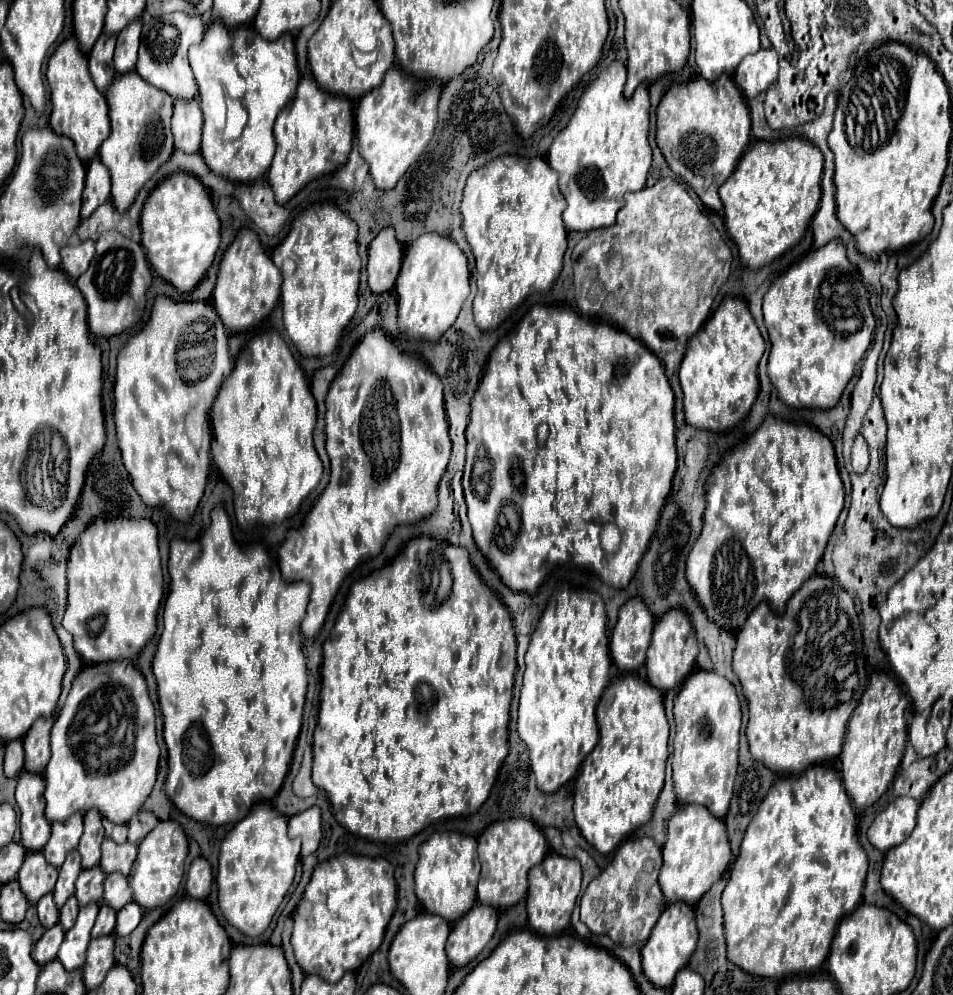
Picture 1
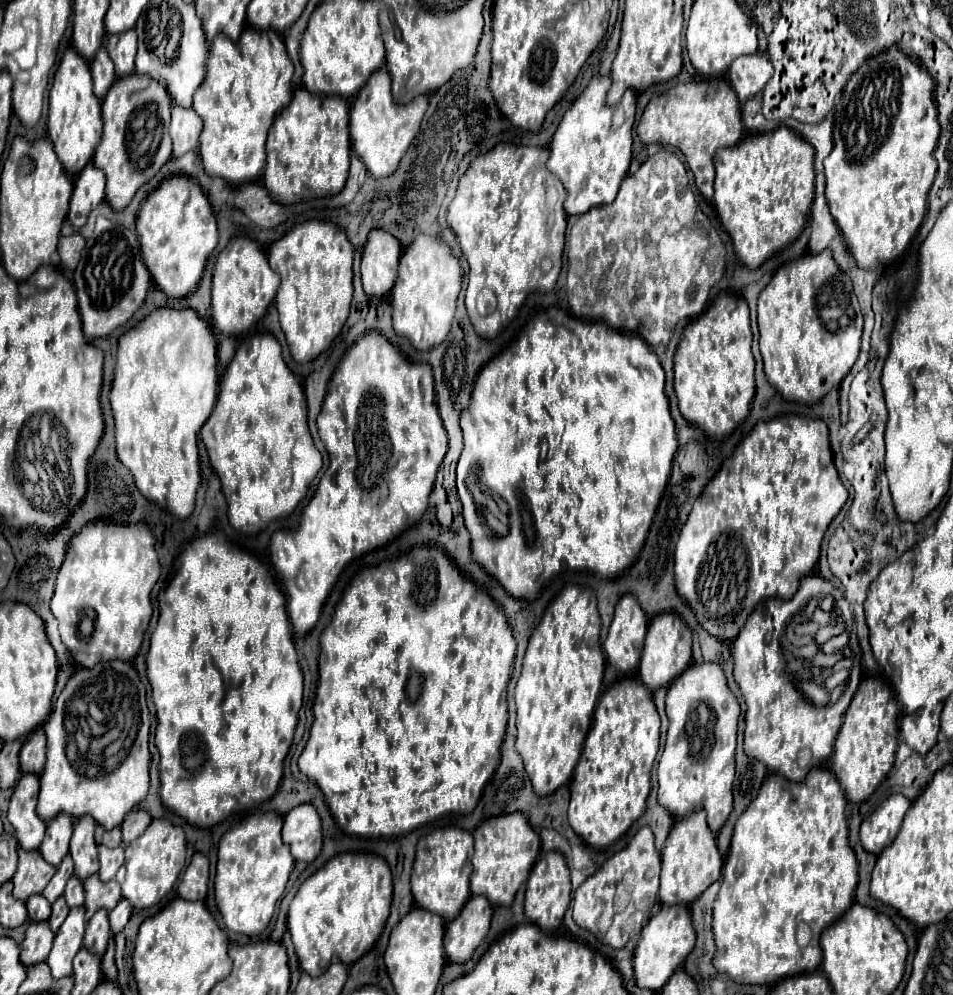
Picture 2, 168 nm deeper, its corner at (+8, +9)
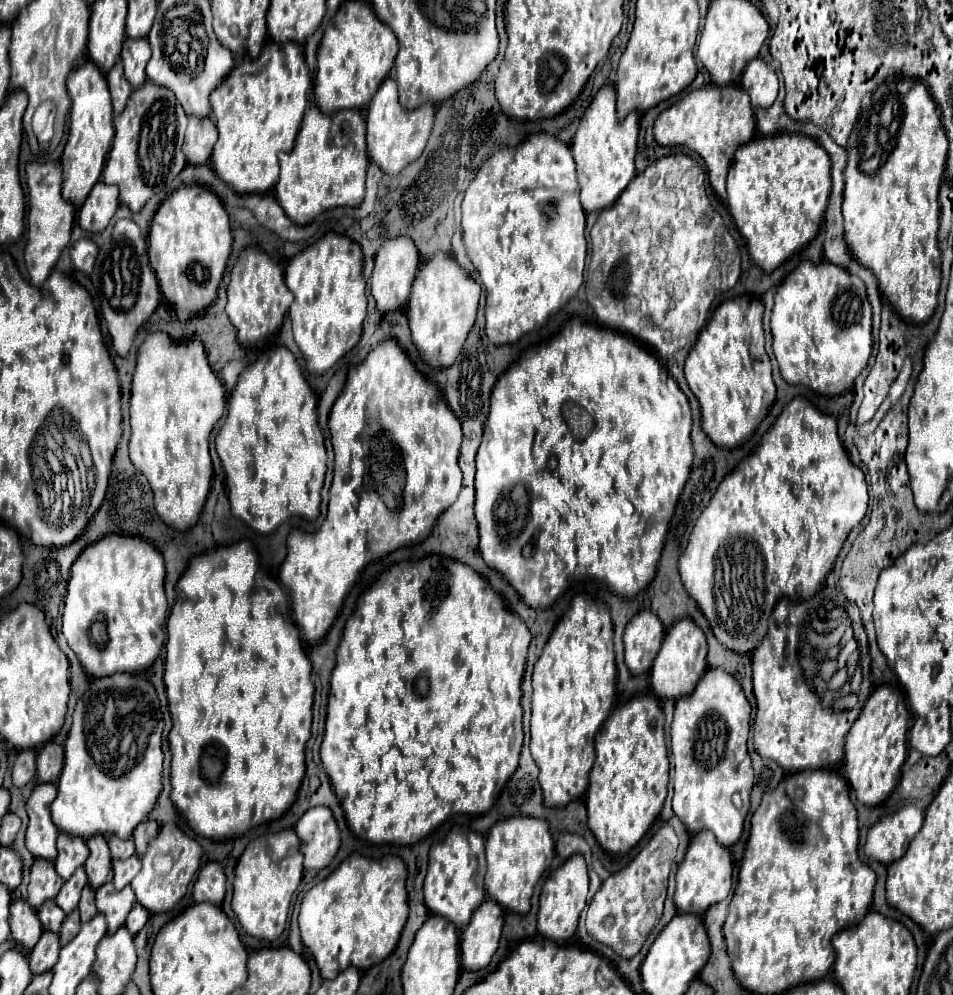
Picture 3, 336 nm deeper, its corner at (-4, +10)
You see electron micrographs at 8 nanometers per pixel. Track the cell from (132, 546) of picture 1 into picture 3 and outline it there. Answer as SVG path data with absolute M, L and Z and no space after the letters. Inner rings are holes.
M111 534L99 542L87 546L71 568L71 580L67 586L65 610L63 610L63 634L69 648L77 654L83 670L93 678L111 676L115 672L137 674L153 666L165 644L163 624L167 620L167 598L163 590L165 564L163 554L149 542L129 536Z

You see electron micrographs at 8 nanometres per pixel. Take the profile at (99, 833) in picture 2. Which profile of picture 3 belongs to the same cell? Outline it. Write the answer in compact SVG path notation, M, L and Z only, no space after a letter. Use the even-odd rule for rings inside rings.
M109 836L107 838L109 842L109 848L111 848L111 858L113 860L119 860L119 858L129 858L135 854L135 846L133 846L133 840L121 840L117 836Z

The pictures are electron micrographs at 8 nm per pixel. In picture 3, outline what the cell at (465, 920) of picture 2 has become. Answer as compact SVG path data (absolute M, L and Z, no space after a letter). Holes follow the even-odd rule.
M485 900L479 910L471 916L469 926L461 932L461 968L477 972L489 966L493 954L499 948L499 938L503 930L503 908Z

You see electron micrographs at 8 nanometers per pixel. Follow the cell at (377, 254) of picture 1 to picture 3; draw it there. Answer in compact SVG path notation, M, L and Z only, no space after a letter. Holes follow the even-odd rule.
M393 238L393 240L383 242L383 246L379 248L379 252L375 256L375 268L373 268L373 276L371 276L371 292L377 302L379 312L387 314L393 310L401 310L407 304L411 284L415 280L419 264L421 264L419 250L411 242L411 238Z

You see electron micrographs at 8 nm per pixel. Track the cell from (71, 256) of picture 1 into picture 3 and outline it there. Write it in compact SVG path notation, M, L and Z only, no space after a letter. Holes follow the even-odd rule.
M81 238L77 240L73 246L71 246L71 260L73 260L73 266L85 274L91 274L93 270L93 264L95 264L95 258L99 254L99 248L93 240L89 238Z

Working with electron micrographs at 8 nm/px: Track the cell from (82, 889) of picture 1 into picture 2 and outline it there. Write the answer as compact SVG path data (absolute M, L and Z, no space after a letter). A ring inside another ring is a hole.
M73 875L67 881L67 887L65 887L63 897L67 899L67 905L69 907L81 907L83 905L83 881Z

